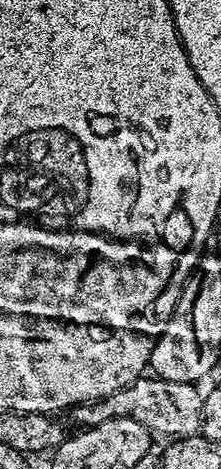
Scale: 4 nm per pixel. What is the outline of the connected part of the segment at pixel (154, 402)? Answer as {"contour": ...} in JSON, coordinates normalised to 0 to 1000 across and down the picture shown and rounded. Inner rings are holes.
{"contour":[[[652,802],[602,819],[511,836],[511,844],[321,868],[312,889],[357,913],[475,904],[475,896],[516,891],[579,891],[656,904],[656,913],[701,930],[760,925],[760,936],[774,938],[860,934],[896,928],[919,915],[919,851],[905,836],[891,836],[882,817],[805,817],[706,802]]]}

